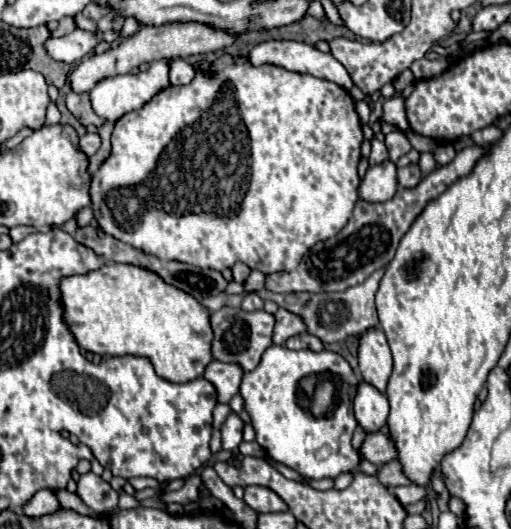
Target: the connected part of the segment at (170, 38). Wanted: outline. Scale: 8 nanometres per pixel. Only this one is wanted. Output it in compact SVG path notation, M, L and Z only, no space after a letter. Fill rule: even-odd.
M168 22L162 26L144 26L140 32L124 40L120 46L96 54L92 58L86 58L76 70L70 72L70 82L74 92L90 92L100 80L116 76L116 74L128 74L132 68L140 66L142 62L152 62L160 58L188 58L196 54L208 54L216 52L222 48L232 46L238 40L238 34L224 32L220 28L212 28L210 24L200 24L200 22Z

